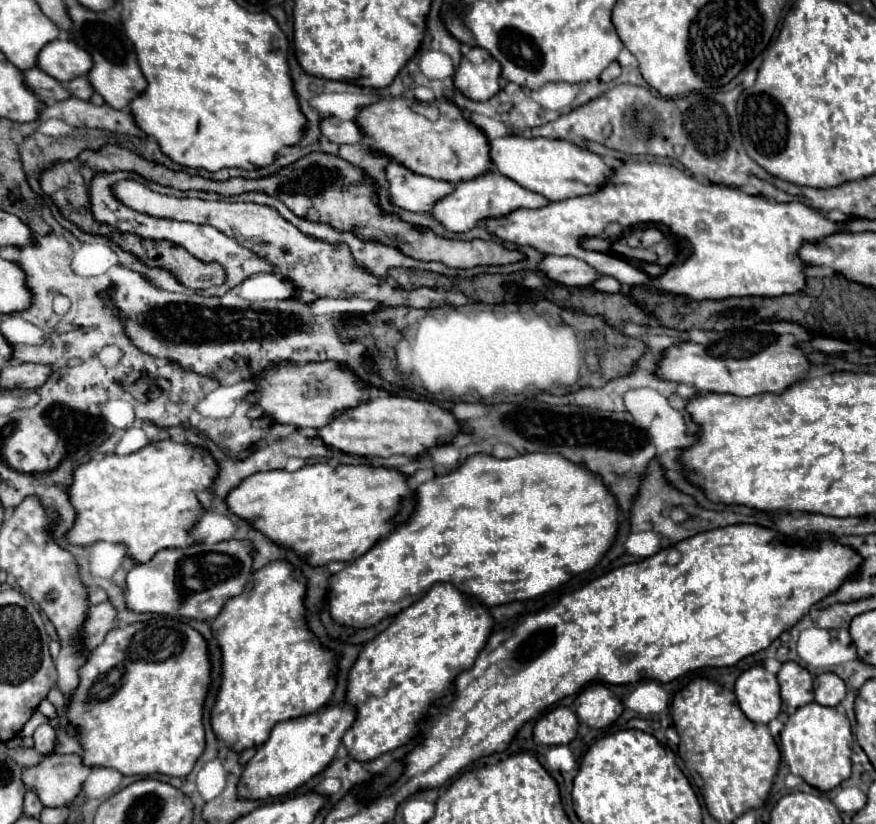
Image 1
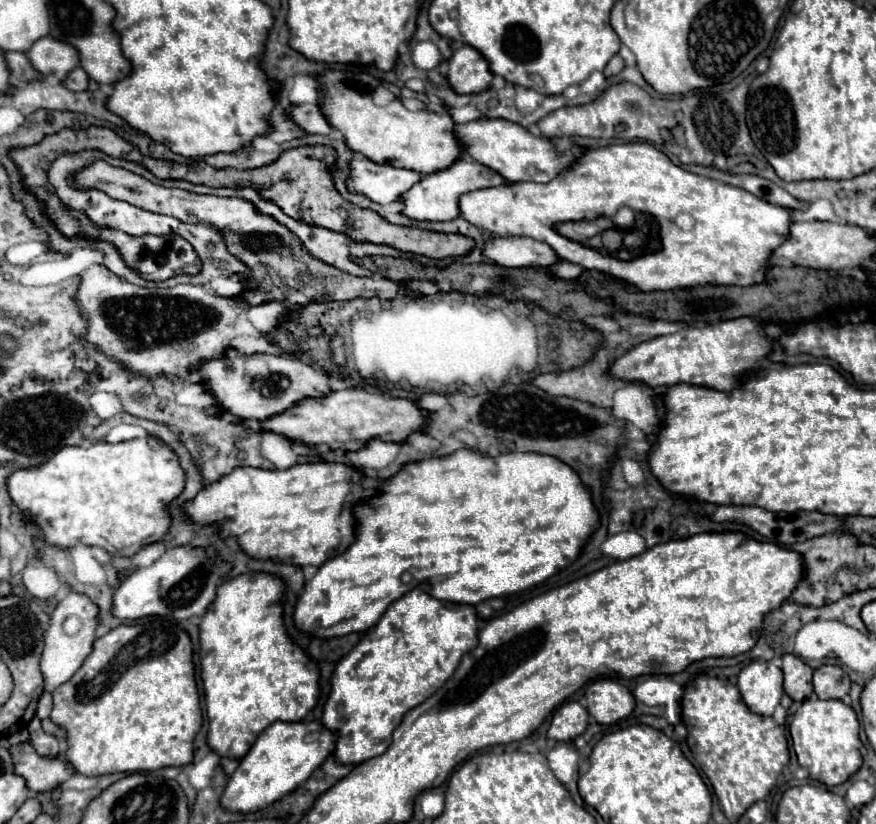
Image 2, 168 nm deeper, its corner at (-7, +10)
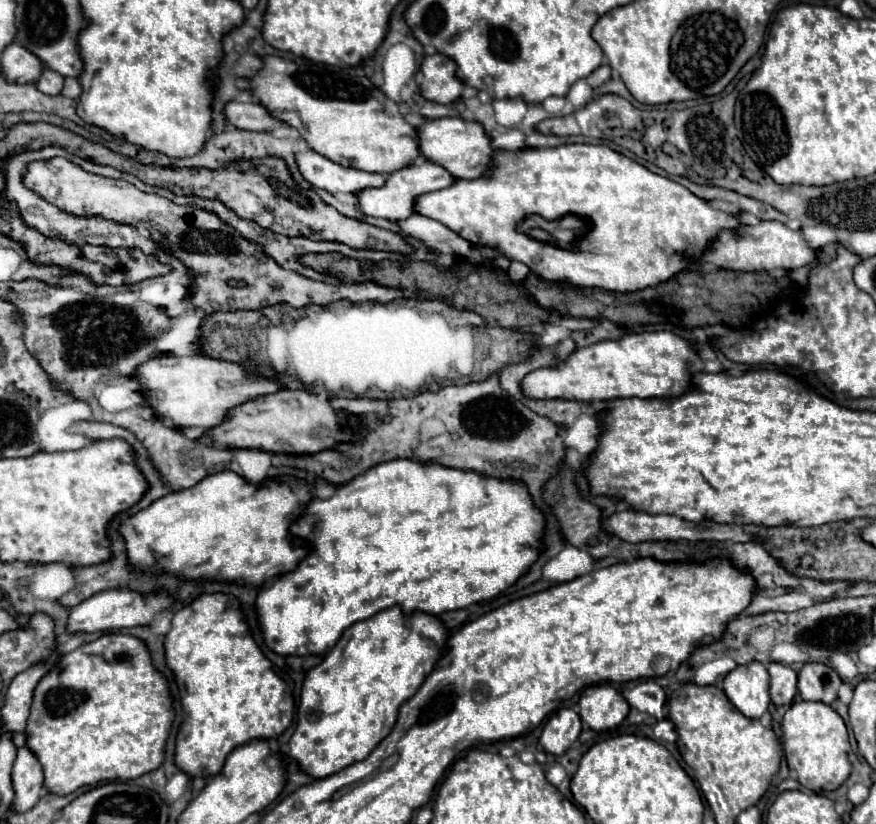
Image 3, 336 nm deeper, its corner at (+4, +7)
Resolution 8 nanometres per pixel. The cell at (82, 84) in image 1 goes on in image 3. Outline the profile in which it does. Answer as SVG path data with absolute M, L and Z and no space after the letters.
M44 69L42 75L38 77L38 81L34 83L38 91L46 93L46 95L58 95L62 91L62 85L64 85L64 77L58 75L56 71L50 71L50 69Z

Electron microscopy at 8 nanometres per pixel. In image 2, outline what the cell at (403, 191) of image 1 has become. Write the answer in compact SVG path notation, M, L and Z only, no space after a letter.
M357 156L351 162L351 178L347 182L351 192L361 192L377 204L397 202L415 180L419 172L407 168L395 168L391 164L375 164L365 156Z

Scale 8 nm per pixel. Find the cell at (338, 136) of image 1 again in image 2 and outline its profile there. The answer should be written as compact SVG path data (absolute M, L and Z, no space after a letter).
M301 104L291 108L291 118L309 134L329 134L333 128L323 120L323 112L319 112L319 104Z

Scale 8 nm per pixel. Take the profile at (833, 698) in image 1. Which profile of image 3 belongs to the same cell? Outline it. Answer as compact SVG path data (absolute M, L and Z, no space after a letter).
M806 663L798 673L798 693L804 701L832 703L842 685L840 675L824 663Z

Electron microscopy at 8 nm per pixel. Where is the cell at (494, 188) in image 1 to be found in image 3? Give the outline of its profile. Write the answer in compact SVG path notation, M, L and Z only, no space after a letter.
M416 157L410 165L402 167L400 171L394 171L390 175L386 175L386 181L382 187L368 187L362 189L356 195L358 203L356 207L364 213L364 215L372 215L372 217L382 217L382 219L390 219L390 221L400 221L406 219L408 215L414 213L414 201L416 197L428 193L428 191L436 191L436 189L444 189L454 181L454 177L444 171L440 165L424 159L424 157Z

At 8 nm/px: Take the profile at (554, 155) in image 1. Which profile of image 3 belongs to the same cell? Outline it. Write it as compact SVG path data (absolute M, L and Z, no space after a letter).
M440 117L424 121L416 127L416 133L420 155L444 167L456 179L476 179L490 167L490 157L494 151L490 147L490 137L480 123L464 121L460 117Z

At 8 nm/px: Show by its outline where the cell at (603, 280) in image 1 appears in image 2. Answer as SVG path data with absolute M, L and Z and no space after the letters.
M567 261L554 264L548 270L553 276L563 280L576 280L585 271L580 265Z

